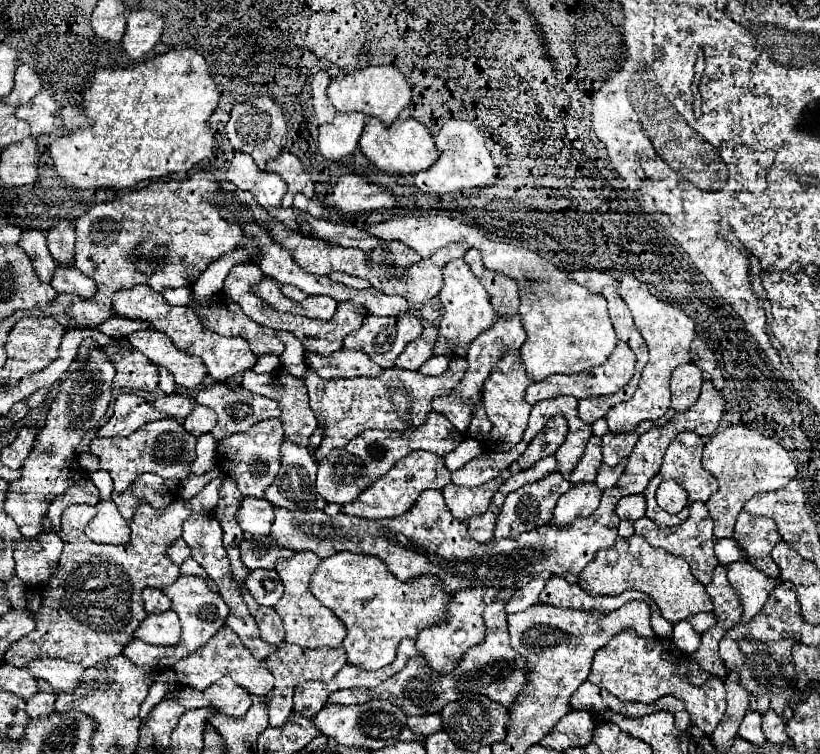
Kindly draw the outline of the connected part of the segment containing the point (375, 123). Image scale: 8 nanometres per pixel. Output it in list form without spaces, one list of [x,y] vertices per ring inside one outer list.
[[[413,117],[409,119],[395,119],[391,125],[383,125],[379,119],[371,119],[361,135],[359,141],[363,153],[367,155],[367,159],[379,169],[379,171],[387,171],[387,173],[419,173],[429,169],[435,161],[437,161],[437,147],[435,147],[435,139],[429,133],[429,129],[415,121]]]

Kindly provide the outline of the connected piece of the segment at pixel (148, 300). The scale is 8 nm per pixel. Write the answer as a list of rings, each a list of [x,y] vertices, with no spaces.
[[[135,285],[133,289],[121,289],[121,291],[113,293],[111,303],[113,303],[115,315],[127,317],[127,319],[149,321],[157,331],[167,333],[179,351],[187,351],[191,355],[201,357],[209,375],[217,381],[227,381],[229,377],[235,377],[235,375],[243,373],[245,369],[251,369],[257,361],[257,357],[251,353],[251,349],[243,337],[223,337],[223,335],[217,335],[217,333],[205,329],[203,325],[199,325],[201,321],[197,319],[193,309],[169,305],[163,299],[163,295],[155,293],[149,285]]]

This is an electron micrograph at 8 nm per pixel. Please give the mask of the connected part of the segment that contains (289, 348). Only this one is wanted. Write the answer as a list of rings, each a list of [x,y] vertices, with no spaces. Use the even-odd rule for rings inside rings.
[[[277,331],[277,337],[281,337],[281,341],[285,343],[285,351],[279,355],[281,365],[289,373],[293,373],[295,377],[303,379],[303,373],[307,371],[307,367],[305,367],[305,361],[303,361],[303,345],[301,345],[301,341],[289,331]]]

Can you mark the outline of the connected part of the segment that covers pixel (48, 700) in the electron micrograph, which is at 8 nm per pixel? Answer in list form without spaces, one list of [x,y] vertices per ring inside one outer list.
[[[35,693],[35,697],[31,697],[31,701],[27,701],[27,713],[29,717],[49,717],[55,709],[55,693]]]

